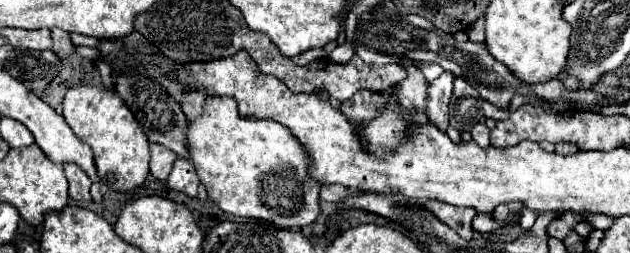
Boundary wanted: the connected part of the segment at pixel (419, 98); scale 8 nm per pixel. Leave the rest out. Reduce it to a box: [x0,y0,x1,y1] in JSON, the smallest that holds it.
[396,61,428,113]

